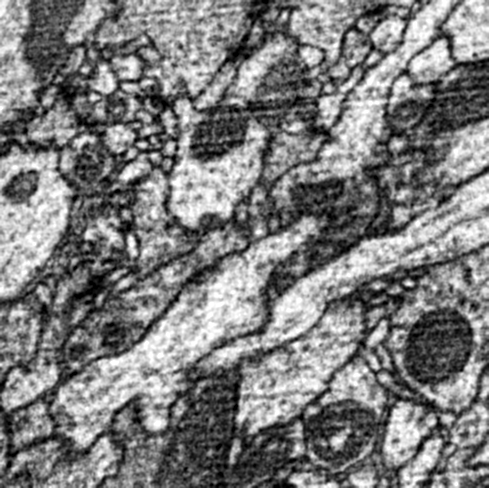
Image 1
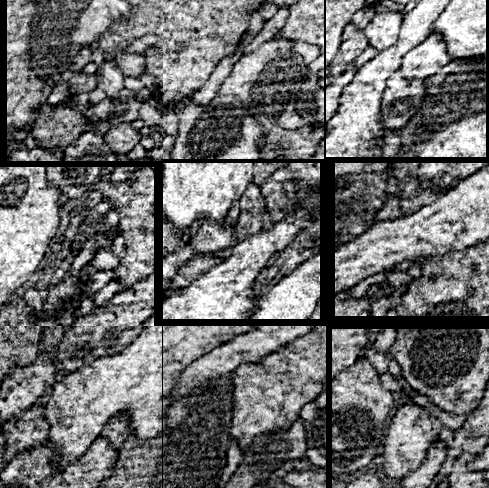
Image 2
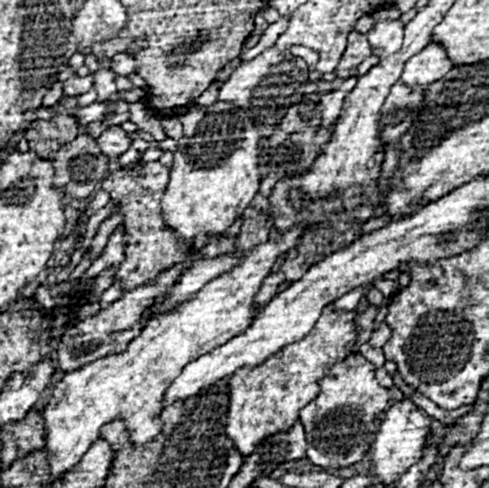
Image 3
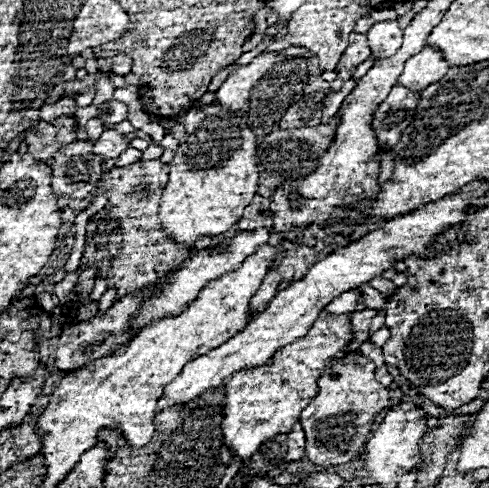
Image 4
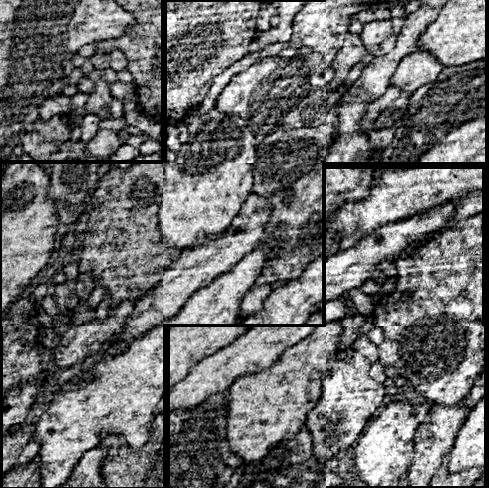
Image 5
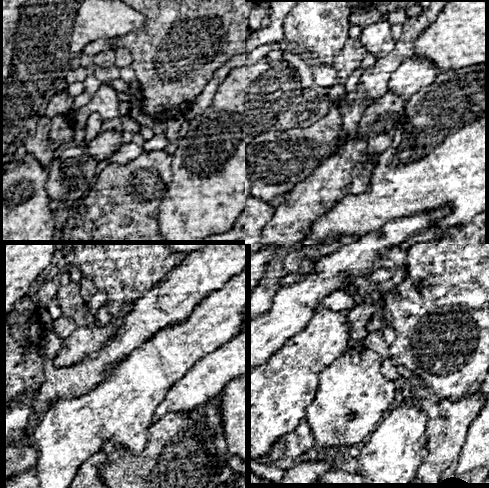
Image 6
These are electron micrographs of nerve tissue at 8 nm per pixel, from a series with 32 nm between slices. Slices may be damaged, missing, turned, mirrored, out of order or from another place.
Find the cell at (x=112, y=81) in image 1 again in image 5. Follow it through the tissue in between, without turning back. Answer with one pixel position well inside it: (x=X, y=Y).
(x=98, y=102)

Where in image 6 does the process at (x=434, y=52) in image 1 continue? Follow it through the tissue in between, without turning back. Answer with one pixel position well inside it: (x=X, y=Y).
(x=414, y=75)

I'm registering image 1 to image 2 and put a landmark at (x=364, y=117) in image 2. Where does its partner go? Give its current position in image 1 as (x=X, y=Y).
(x=367, y=123)

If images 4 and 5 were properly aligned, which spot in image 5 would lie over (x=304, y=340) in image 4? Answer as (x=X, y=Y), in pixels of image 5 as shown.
(x=311, y=342)

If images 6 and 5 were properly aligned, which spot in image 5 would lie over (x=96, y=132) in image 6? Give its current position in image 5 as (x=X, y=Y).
(x=91, y=134)

